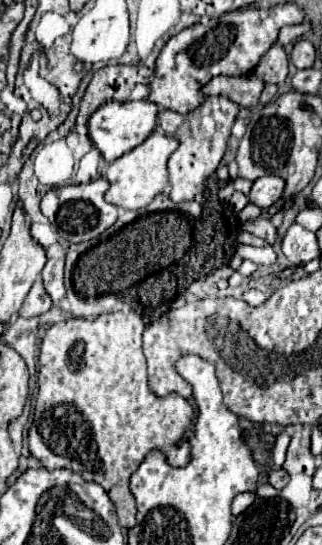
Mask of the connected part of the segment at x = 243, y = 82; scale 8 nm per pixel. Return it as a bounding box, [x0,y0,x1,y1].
[202,72,264,108]

